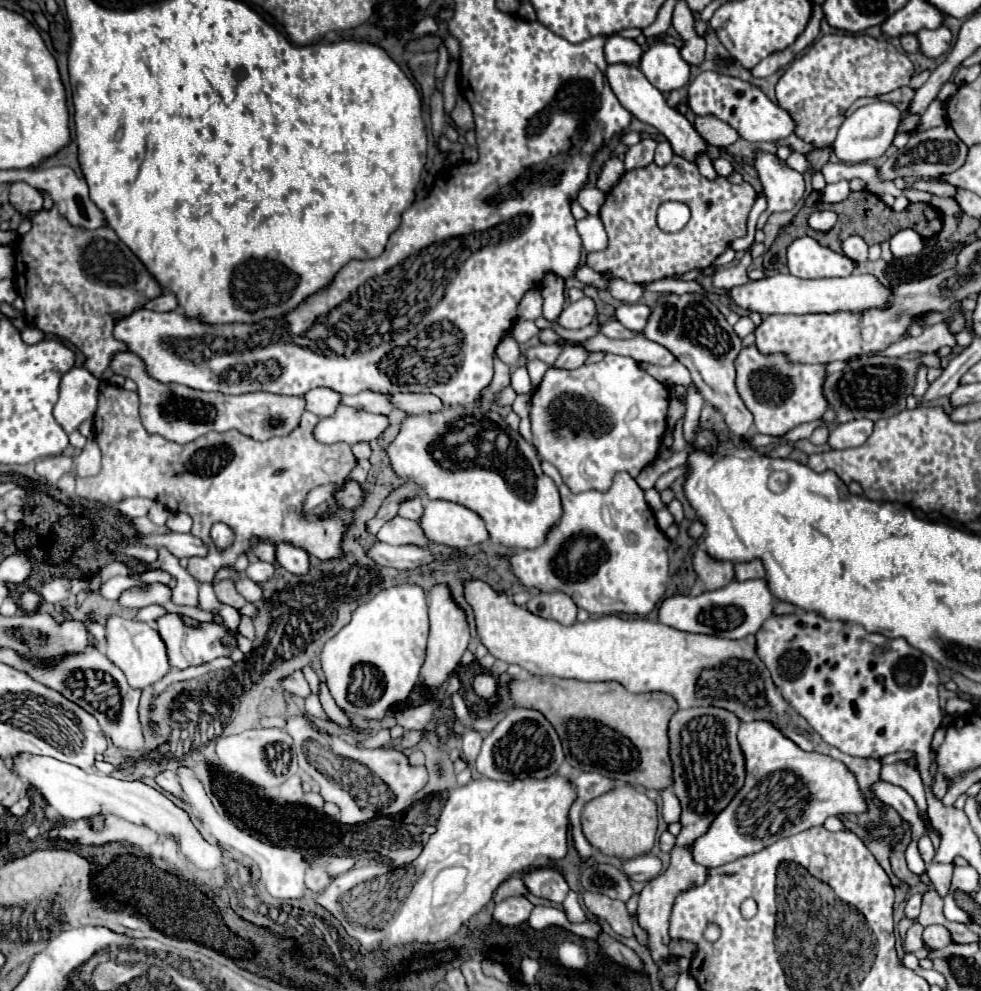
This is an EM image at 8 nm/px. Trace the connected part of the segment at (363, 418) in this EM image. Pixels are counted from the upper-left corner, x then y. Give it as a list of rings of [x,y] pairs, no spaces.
[[[341,406],[337,408],[335,416],[321,418],[321,422],[315,428],[315,438],[323,444],[371,442],[377,440],[387,426],[389,426],[387,416]]]

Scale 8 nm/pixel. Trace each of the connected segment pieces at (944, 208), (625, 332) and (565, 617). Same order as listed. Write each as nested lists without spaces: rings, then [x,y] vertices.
[[[933,196],[933,200],[931,200],[931,206],[939,208],[943,214],[949,214],[949,216],[955,216],[955,214],[963,216],[963,210],[961,210],[961,206],[959,206],[959,204],[957,204],[953,198],[937,198],[937,196]]]
[[[617,320],[601,324],[601,334],[605,334],[607,338],[617,338],[617,340],[627,340],[627,338],[633,338],[633,336],[641,336],[641,332],[629,330],[621,322],[617,322]]]
[[[563,592],[533,594],[525,606],[537,616],[557,620],[559,624],[565,624],[565,626],[571,626],[577,616],[575,602],[569,596],[565,596]]]

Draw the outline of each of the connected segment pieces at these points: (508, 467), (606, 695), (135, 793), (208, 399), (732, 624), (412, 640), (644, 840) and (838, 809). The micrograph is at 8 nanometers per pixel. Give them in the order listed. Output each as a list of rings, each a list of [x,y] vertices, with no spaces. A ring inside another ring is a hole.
[[[449,406],[435,414],[407,416],[387,454],[399,476],[423,486],[425,498],[441,498],[475,510],[485,520],[489,538],[507,548],[537,548],[545,540],[545,532],[561,520],[559,490],[543,474],[537,450],[493,410]],[[501,440],[507,444],[497,444]],[[461,464],[469,464],[469,468]]]
[[[529,676],[529,680],[513,678],[507,682],[509,700],[507,706],[533,708],[541,712],[555,728],[569,766],[583,772],[599,772],[607,778],[621,780],[625,784],[661,790],[671,784],[671,762],[669,762],[669,738],[667,724],[673,712],[677,712],[677,700],[665,692],[643,692],[631,694],[623,684],[617,682],[583,682],[583,680],[561,680],[555,676],[539,678]]]
[[[21,752],[21,756],[13,756],[13,760],[5,760],[11,770],[27,780],[43,798],[45,802],[65,820],[79,820],[79,818],[93,818],[97,814],[113,814],[125,818],[133,824],[147,826],[157,834],[171,836],[179,840],[181,852],[201,870],[215,870],[223,864],[223,848],[219,844],[211,844],[203,838],[197,830],[193,818],[187,810],[183,810],[175,800],[171,800],[161,790],[141,782],[141,780],[119,780],[97,770],[87,772],[73,764],[61,762],[51,756],[37,756],[29,752]]]
[[[115,352],[109,368],[125,378],[131,378],[139,388],[141,420],[147,432],[159,434],[171,442],[191,442],[211,430],[227,432],[239,430],[241,434],[253,436],[255,440],[269,440],[273,436],[289,436],[297,428],[301,416],[305,414],[305,398],[301,396],[279,396],[271,392],[253,392],[227,396],[221,392],[201,392],[183,384],[161,384],[147,376],[145,364],[139,356],[131,352]]]
[[[733,580],[725,588],[705,592],[701,596],[669,596],[659,604],[657,620],[683,630],[683,632],[699,632],[699,634],[711,634],[711,636],[723,636],[723,638],[745,638],[747,634],[755,634],[761,624],[771,616],[771,604],[773,594],[769,592],[767,580]]]
[[[403,584],[389,590],[381,590],[371,602],[361,604],[355,610],[351,622],[343,630],[339,630],[339,634],[335,634],[323,646],[321,652],[325,682],[337,706],[347,714],[355,714],[367,720],[383,720],[389,714],[391,706],[405,702],[411,690],[415,688],[419,668],[425,660],[427,634],[429,634],[427,604],[425,604],[425,592],[419,586]]]
[[[621,786],[587,802],[581,812],[581,826],[593,848],[605,856],[613,856],[625,862],[651,852],[655,838],[653,822],[657,822],[657,814],[657,804],[651,798],[631,786]]]
[[[743,722],[737,740],[741,752],[745,752],[745,784],[715,816],[705,836],[689,844],[689,852],[693,852],[697,864],[717,868],[739,856],[759,852],[781,838],[819,826],[829,816],[867,812],[867,802],[857,778],[839,760],[817,752],[803,752],[769,722]]]

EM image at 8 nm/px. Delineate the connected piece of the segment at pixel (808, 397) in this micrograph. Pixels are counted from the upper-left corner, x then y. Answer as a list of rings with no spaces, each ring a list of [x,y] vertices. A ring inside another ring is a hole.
[[[749,346],[741,350],[735,366],[739,396],[753,412],[755,428],[761,434],[785,434],[803,422],[819,420],[827,410],[827,402],[821,392],[825,378],[823,364],[789,364],[783,354],[763,356],[755,346]]]

